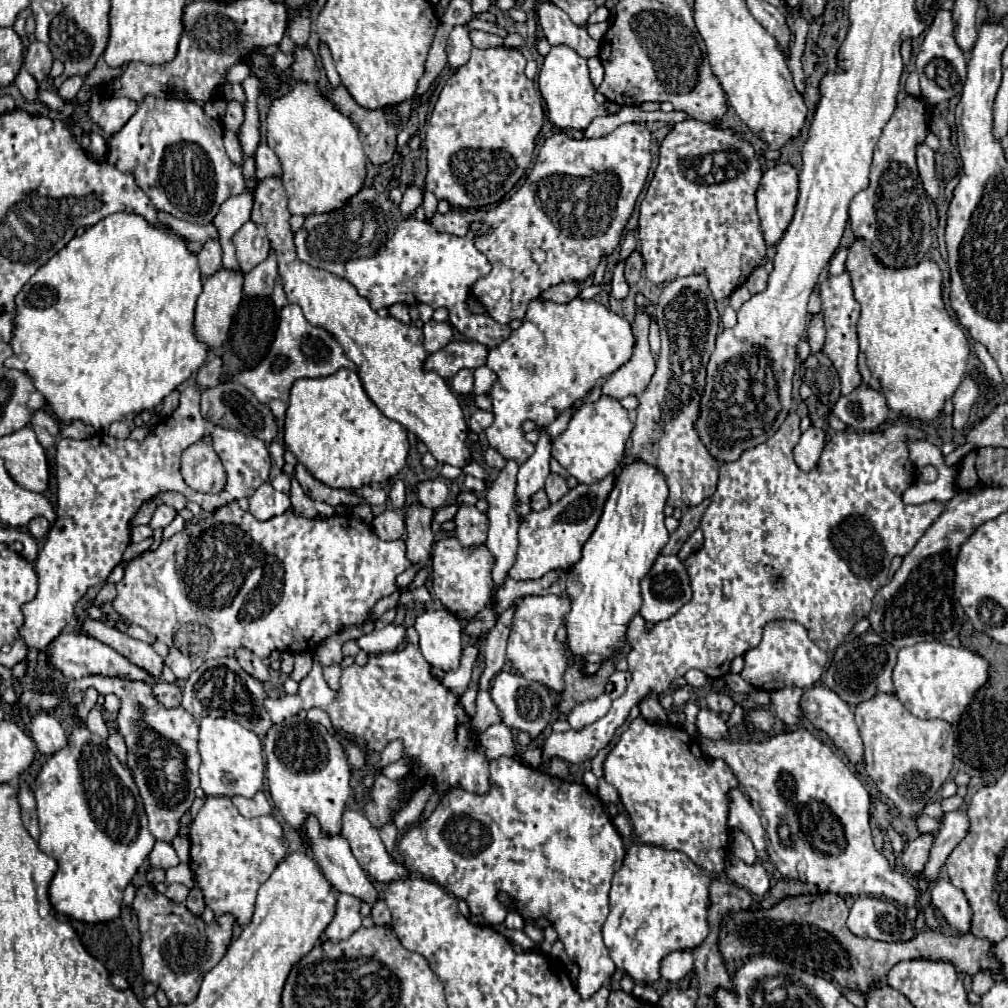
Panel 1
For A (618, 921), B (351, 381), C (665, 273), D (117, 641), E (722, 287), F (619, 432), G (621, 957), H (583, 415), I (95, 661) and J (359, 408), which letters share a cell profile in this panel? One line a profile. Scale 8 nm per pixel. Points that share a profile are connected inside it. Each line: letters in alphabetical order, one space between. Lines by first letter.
A G
B J
C E
D
F H
I

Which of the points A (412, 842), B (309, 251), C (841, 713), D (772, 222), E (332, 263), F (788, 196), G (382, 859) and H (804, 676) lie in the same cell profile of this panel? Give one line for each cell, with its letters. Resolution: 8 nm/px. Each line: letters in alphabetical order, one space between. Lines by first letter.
A
B E
C
D F
G
H

